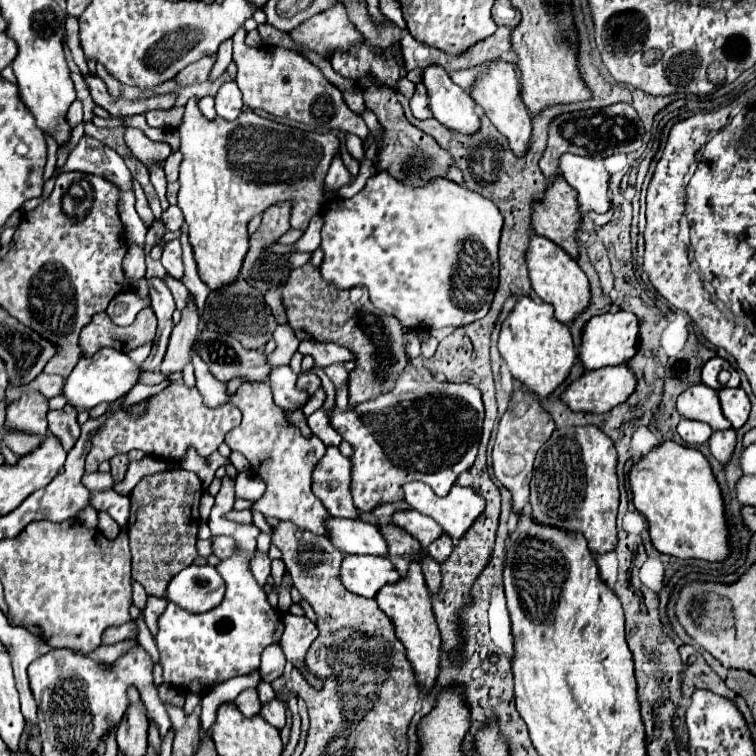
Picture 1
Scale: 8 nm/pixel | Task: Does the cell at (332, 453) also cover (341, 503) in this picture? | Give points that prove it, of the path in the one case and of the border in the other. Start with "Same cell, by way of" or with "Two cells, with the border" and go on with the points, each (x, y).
Same cell, by way of (346, 479)

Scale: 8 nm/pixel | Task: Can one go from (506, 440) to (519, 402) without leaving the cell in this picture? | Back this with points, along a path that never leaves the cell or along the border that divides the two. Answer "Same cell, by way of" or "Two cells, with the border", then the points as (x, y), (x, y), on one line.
Same cell, by way of (509, 423)

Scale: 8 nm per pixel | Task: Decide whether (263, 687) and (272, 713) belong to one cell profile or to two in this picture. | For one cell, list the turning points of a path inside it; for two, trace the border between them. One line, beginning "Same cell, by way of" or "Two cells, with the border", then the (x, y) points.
Two cells, with the border (262, 705), (271, 702), (274, 698), (277, 697)

